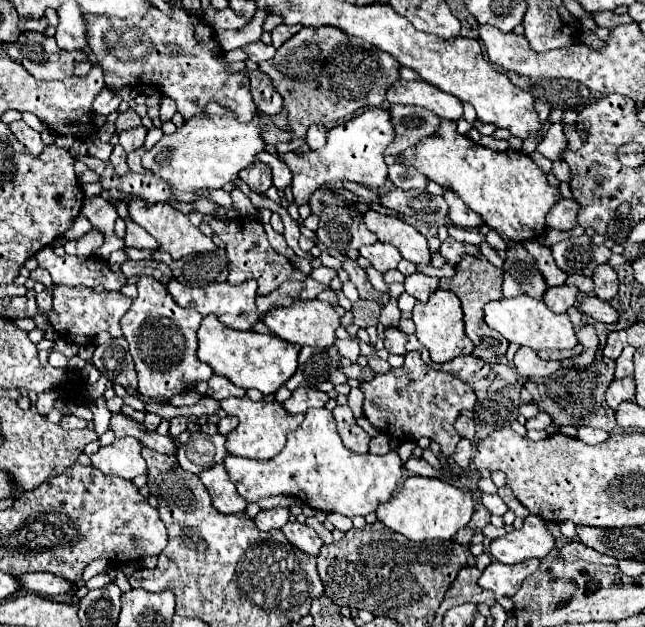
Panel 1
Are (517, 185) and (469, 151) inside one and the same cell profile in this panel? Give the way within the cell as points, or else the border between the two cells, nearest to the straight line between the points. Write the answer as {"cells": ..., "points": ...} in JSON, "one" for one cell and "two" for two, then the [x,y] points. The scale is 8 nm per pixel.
{"cells":"one","points":[[484,158],[476,162]]}

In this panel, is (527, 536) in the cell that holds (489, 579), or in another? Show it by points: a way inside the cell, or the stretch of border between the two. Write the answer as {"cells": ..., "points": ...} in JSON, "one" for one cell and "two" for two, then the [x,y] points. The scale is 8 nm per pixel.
{"cells":"two","points":[[493,560],[508,565],[518,564],[519,562],[524,562],[525,560],[530,560],[533,558],[538,558],[540,561]]}

